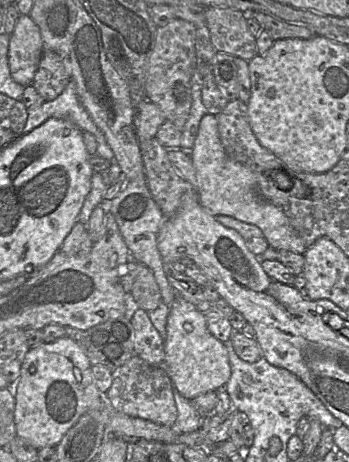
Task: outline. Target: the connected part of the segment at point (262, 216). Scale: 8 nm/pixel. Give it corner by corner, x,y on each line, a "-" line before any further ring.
205,114
202,117
194,145
188,153
196,171
200,203
209,214
230,216
257,226
268,245
277,251
288,250
302,255
305,253
307,248
303,240
284,212
258,195
253,172
226,154
220,142
216,116

